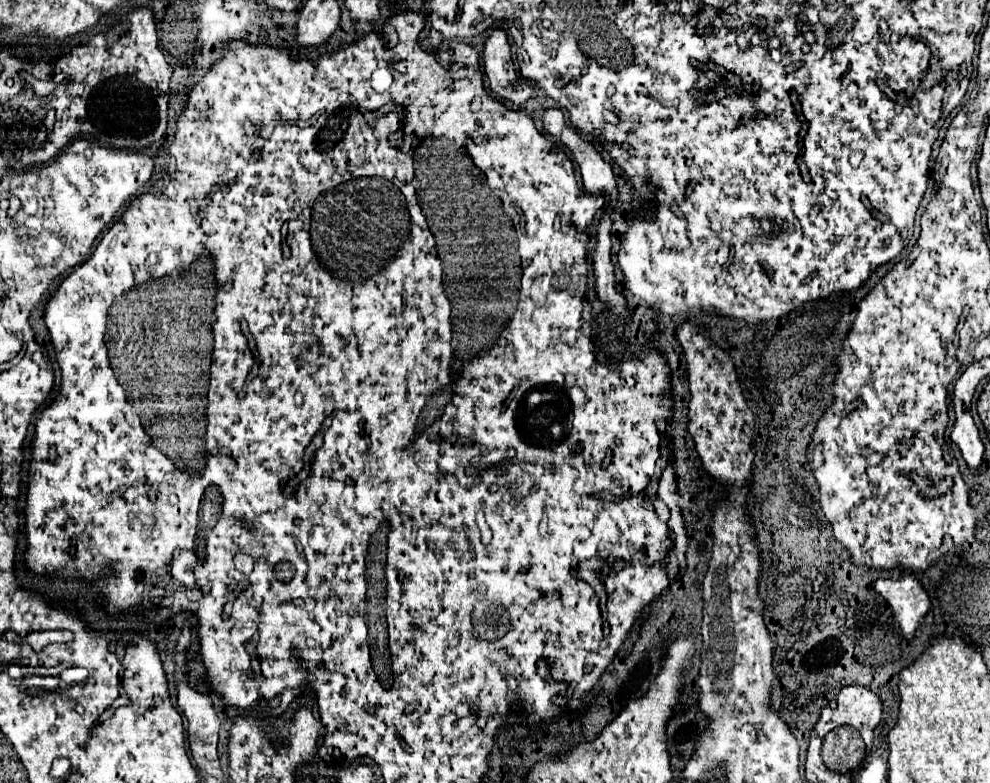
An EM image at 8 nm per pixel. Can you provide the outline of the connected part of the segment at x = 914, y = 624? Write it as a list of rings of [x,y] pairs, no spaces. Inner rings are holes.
[[[913,574],[899,580],[877,580],[875,590],[891,604],[903,638],[911,640],[931,606],[919,580]]]

